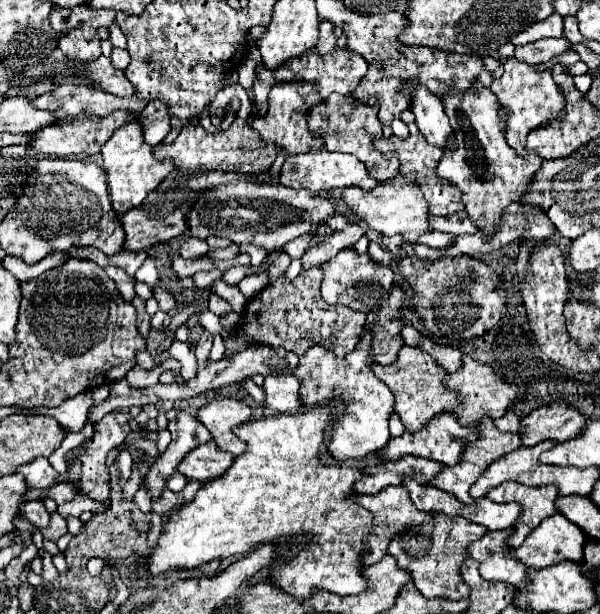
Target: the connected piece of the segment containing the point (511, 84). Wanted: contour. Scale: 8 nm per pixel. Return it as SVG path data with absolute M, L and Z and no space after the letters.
M508 57L504 61L504 73L500 79L496 79L490 87L498 101L510 111L510 119L506 123L506 141L510 147L514 147L520 155L524 153L526 135L540 127L550 123L552 119L558 119L564 111L564 97L560 87L554 83L550 71L536 71L524 61L518 61L516 57Z

